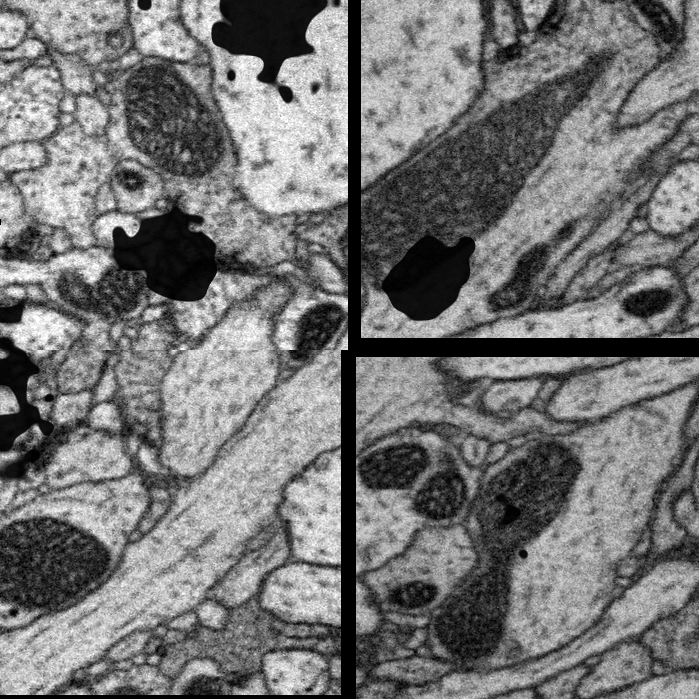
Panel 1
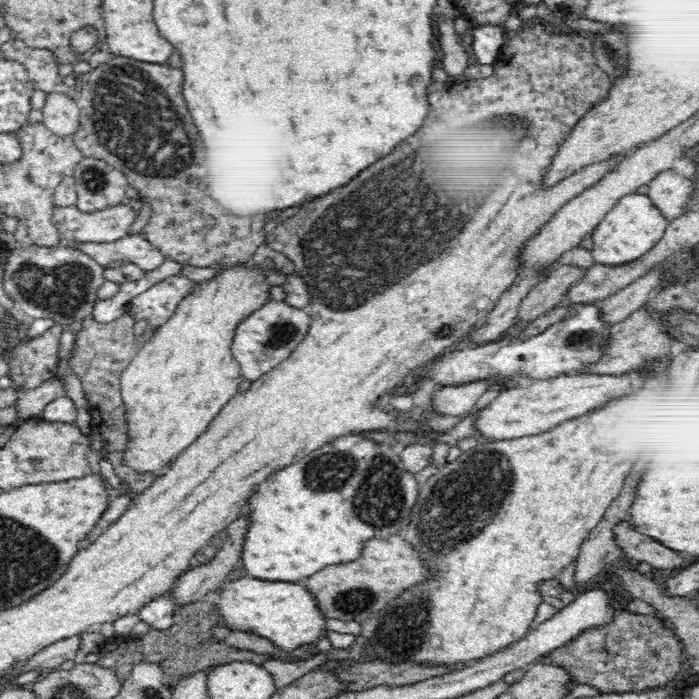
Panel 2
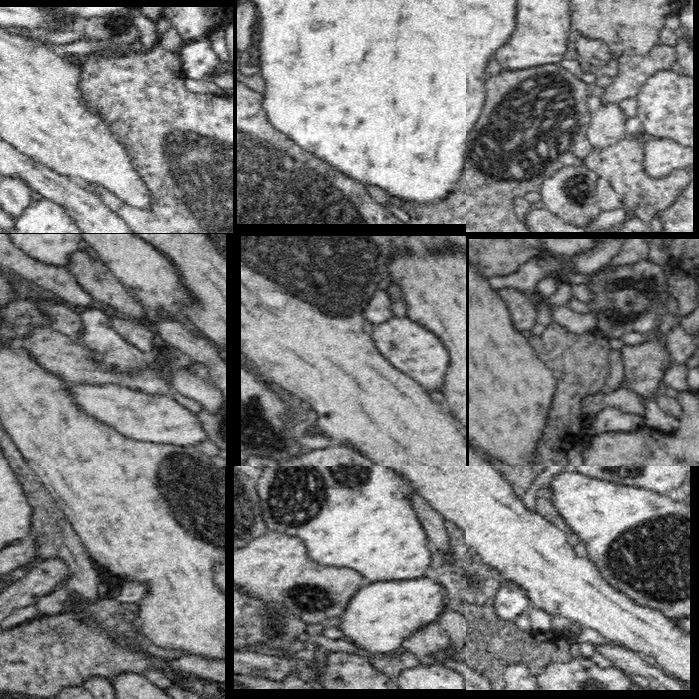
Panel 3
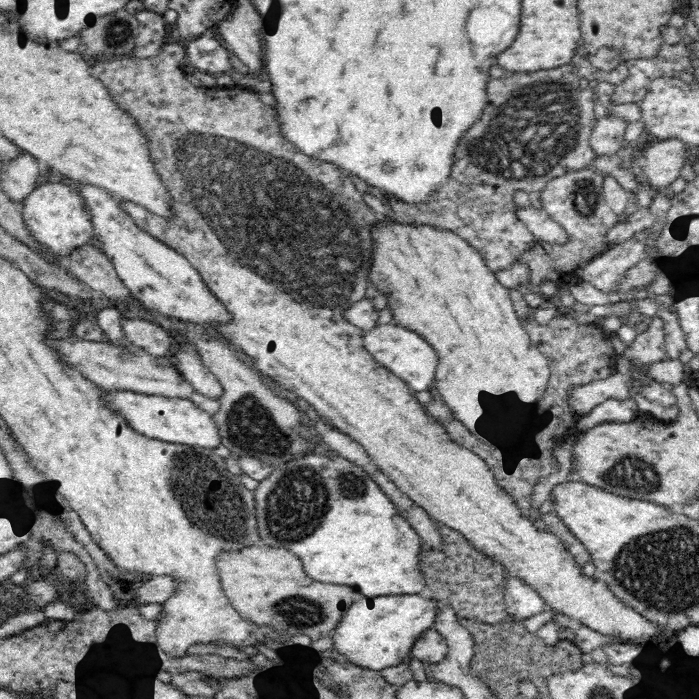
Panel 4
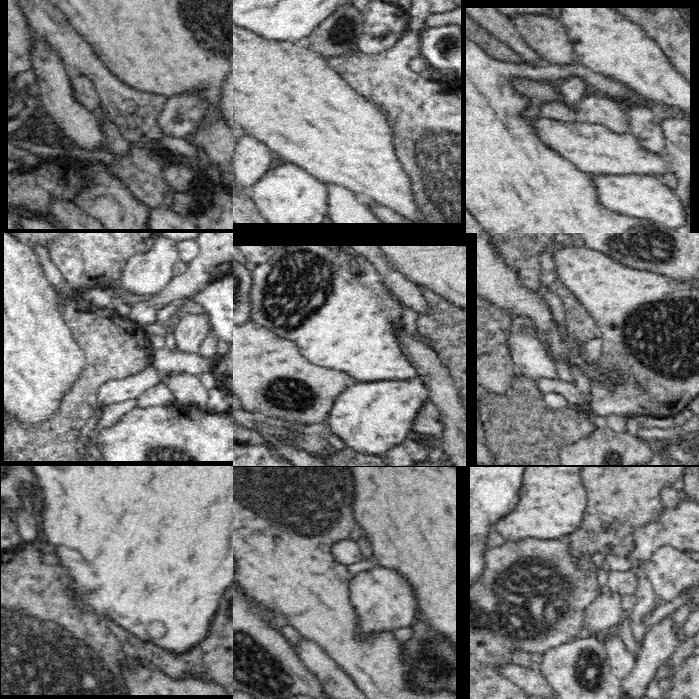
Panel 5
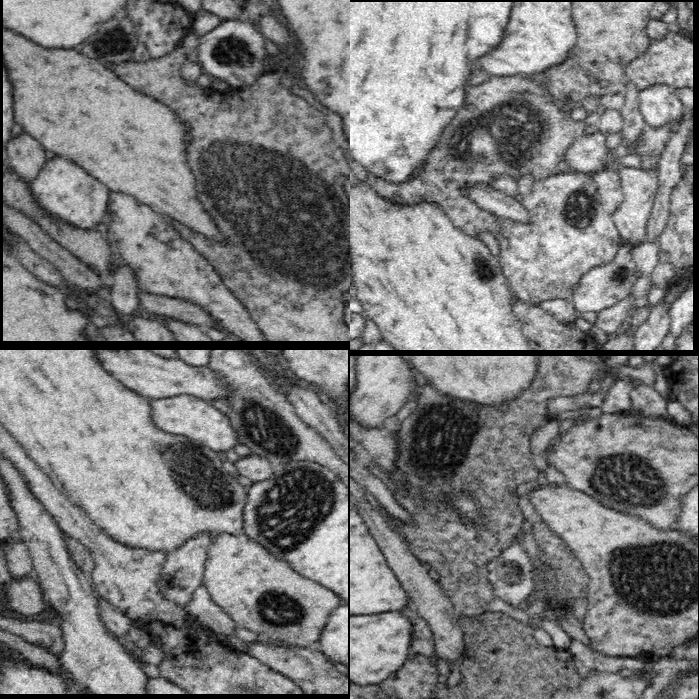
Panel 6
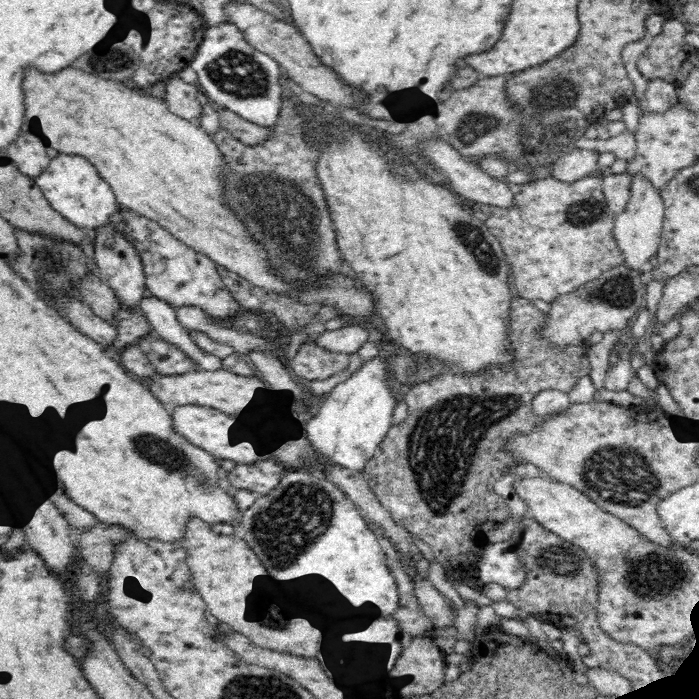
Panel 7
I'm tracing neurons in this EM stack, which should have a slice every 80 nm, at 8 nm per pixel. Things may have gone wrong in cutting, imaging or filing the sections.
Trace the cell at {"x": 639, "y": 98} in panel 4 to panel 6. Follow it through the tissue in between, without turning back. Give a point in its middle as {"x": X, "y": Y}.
{"x": 678, "y": 61}

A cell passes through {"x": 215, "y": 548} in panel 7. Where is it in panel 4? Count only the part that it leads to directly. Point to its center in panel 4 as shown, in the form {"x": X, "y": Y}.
{"x": 269, "y": 586}

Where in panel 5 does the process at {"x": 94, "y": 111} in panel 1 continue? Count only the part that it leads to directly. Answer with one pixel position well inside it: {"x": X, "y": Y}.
{"x": 604, "y": 615}

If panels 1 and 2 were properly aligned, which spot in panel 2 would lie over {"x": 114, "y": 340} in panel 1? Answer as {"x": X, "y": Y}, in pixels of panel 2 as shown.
{"x": 67, "y": 335}

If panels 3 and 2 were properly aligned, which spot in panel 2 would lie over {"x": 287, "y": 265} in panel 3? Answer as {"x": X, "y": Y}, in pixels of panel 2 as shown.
{"x": 396, "y": 257}

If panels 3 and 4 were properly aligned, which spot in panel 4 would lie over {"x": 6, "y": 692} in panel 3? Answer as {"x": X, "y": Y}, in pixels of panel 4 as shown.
{"x": 14, "y": 693}

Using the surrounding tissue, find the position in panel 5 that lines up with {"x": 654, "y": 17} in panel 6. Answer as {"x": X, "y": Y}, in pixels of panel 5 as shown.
{"x": 664, "y": 482}

